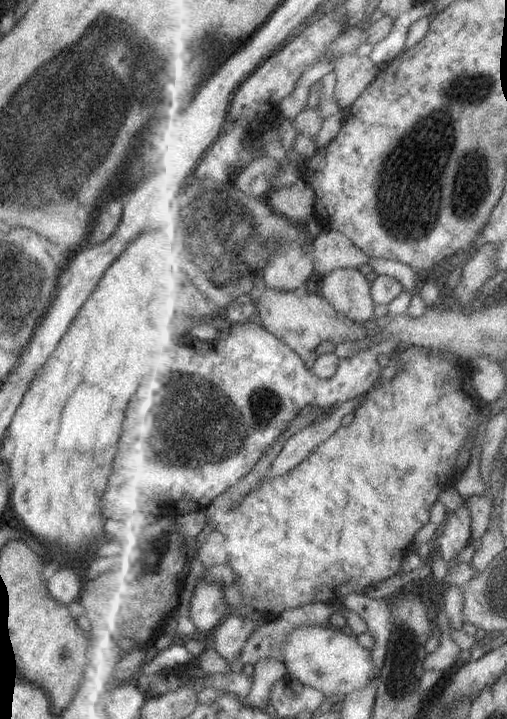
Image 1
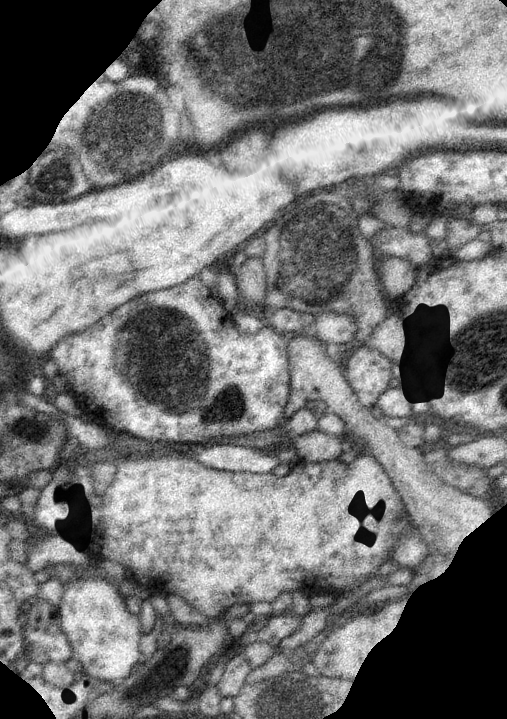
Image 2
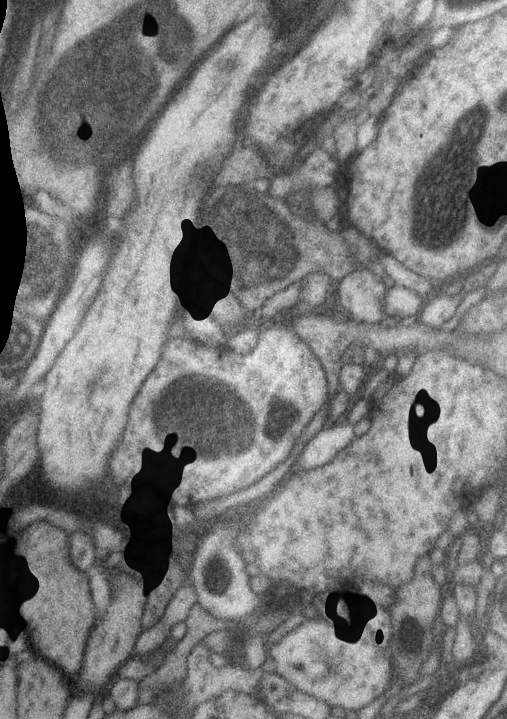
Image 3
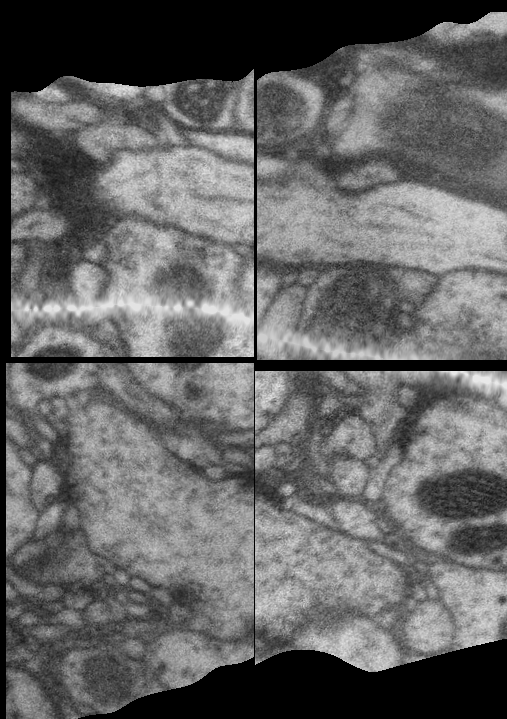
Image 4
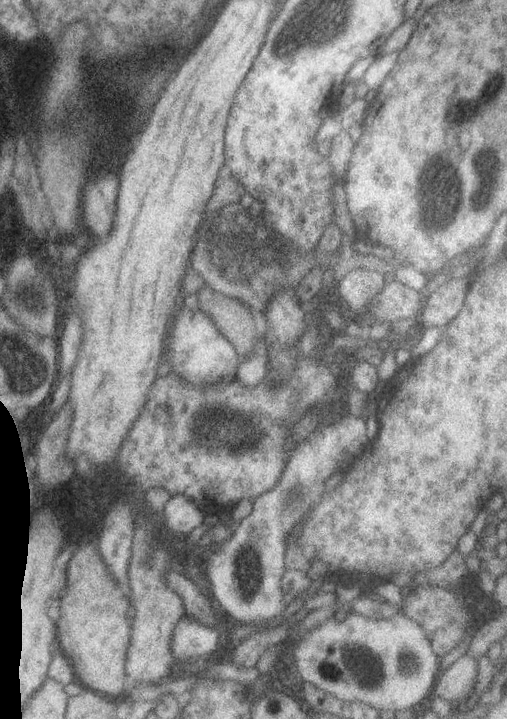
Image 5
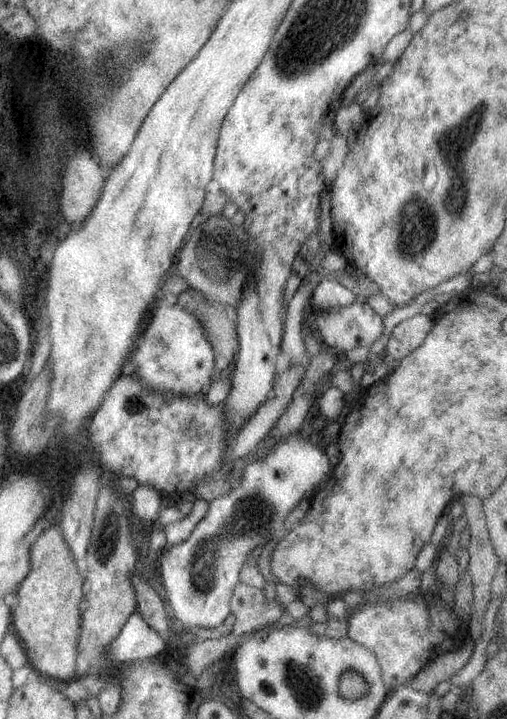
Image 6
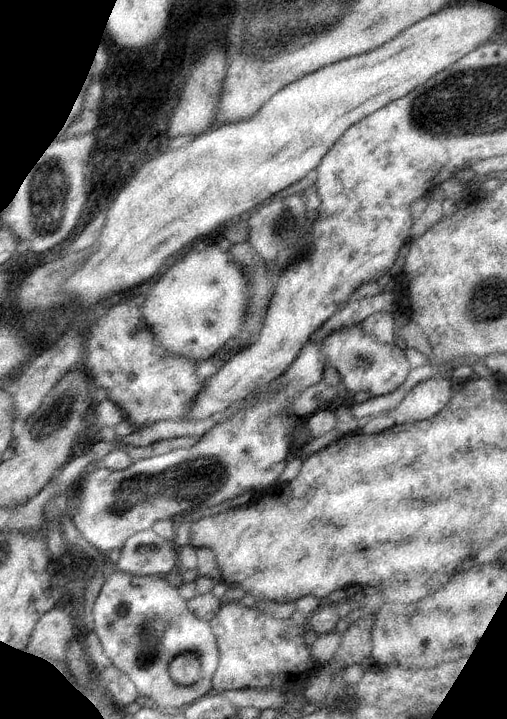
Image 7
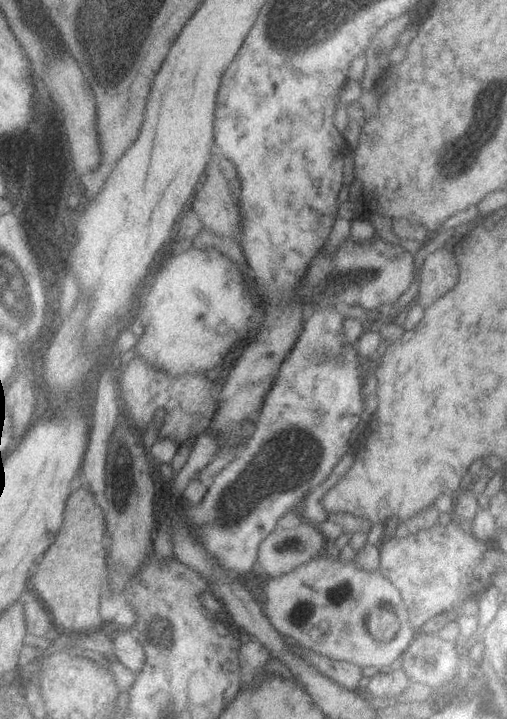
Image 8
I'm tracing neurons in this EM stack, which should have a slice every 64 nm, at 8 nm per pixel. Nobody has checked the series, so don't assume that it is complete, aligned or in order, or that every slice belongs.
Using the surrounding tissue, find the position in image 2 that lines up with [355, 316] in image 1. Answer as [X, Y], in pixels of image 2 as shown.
[356, 402]

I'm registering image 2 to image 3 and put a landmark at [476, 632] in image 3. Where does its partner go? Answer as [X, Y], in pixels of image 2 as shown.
[229, 699]

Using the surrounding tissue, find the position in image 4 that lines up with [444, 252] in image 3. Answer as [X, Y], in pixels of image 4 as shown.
[414, 507]

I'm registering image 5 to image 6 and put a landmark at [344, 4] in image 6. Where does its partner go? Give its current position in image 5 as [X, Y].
[338, 3]

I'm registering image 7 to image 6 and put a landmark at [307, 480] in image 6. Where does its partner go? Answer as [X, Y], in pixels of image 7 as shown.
[260, 472]

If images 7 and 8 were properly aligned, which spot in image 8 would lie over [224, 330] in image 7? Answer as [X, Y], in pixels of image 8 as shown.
[225, 324]

